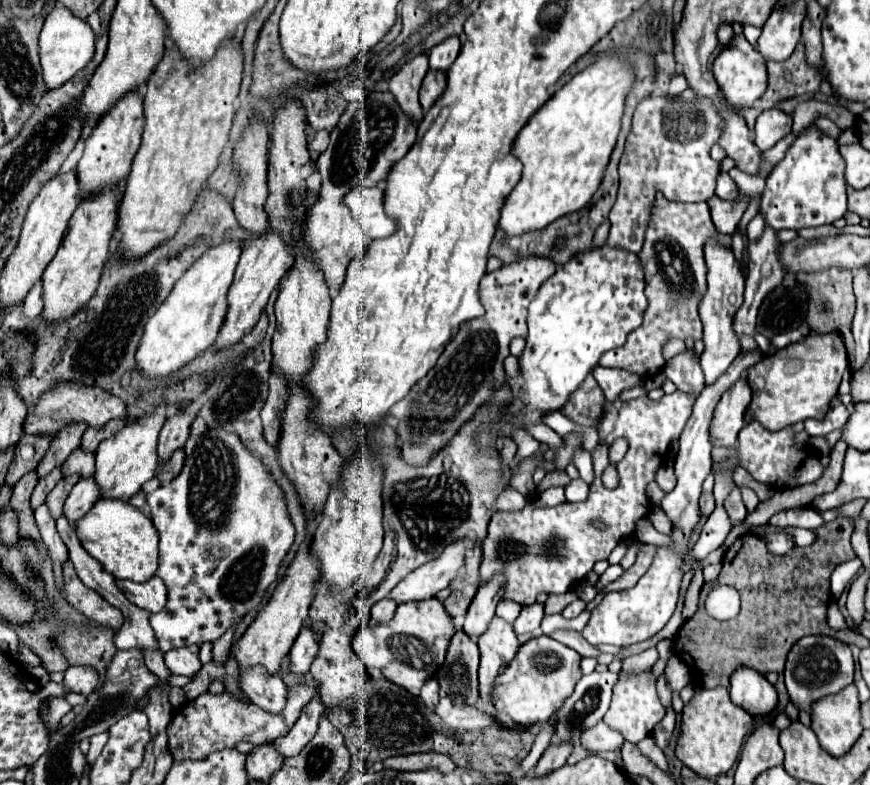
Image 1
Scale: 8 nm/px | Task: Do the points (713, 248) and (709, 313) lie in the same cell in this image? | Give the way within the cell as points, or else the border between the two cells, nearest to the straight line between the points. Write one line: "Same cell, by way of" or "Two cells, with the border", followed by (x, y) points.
Same cell, by way of (710, 294)

